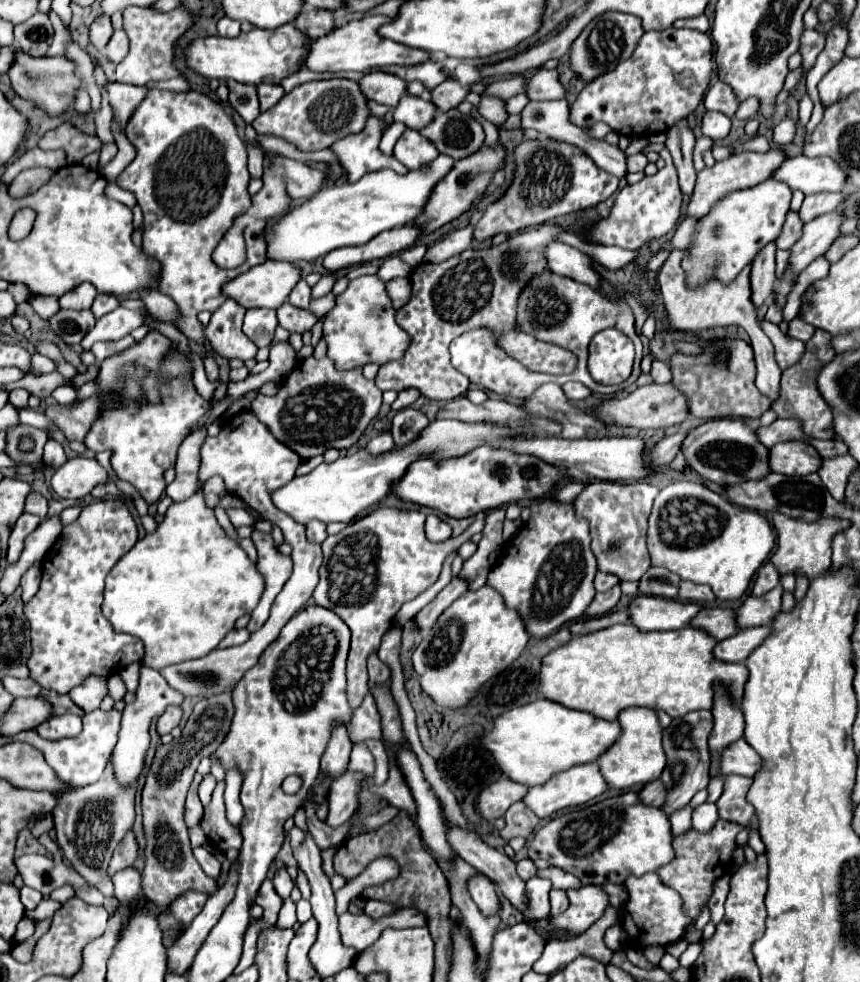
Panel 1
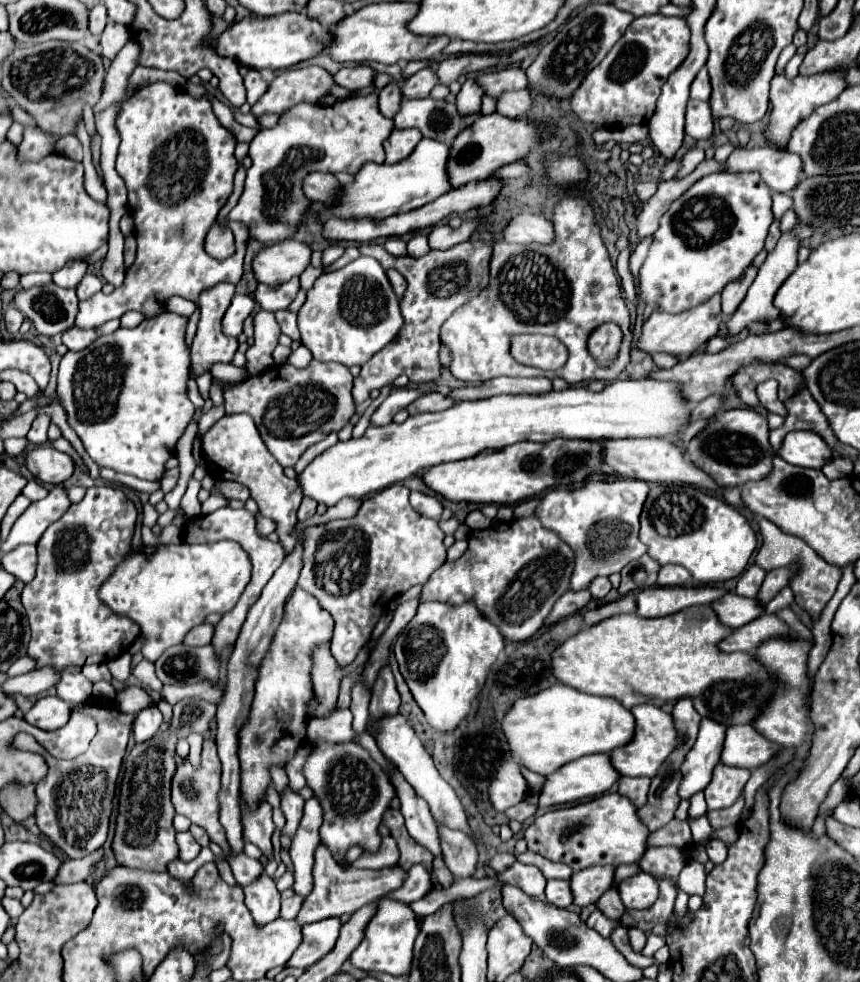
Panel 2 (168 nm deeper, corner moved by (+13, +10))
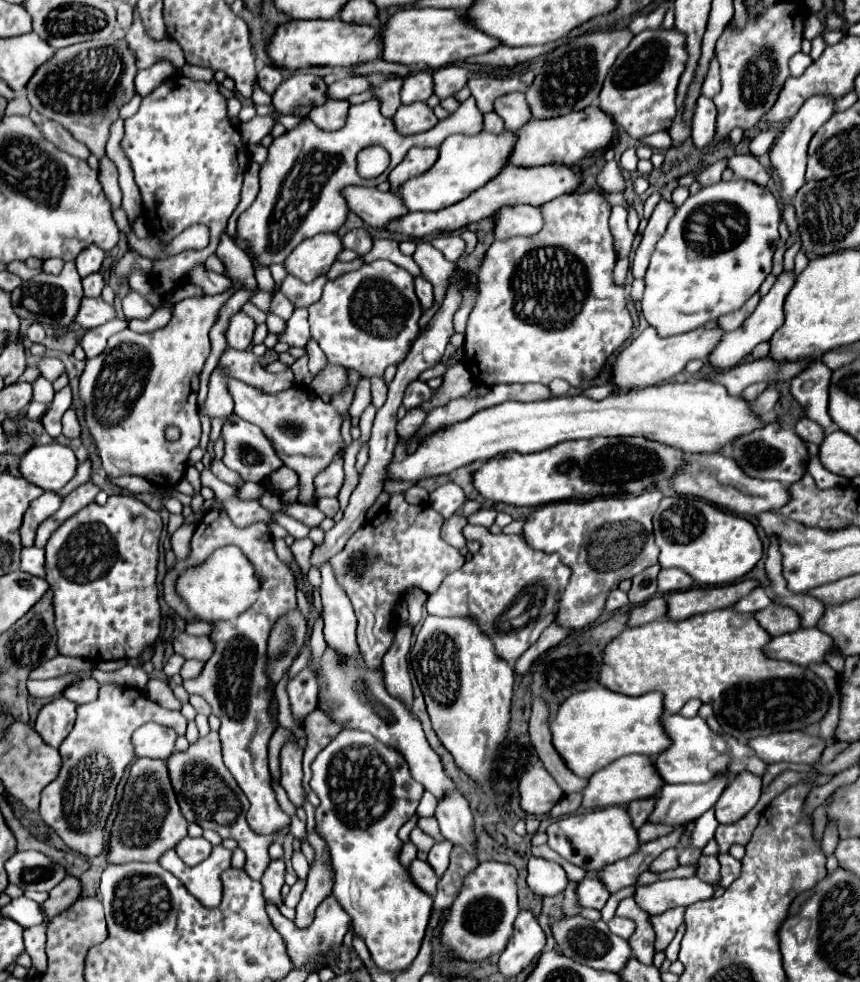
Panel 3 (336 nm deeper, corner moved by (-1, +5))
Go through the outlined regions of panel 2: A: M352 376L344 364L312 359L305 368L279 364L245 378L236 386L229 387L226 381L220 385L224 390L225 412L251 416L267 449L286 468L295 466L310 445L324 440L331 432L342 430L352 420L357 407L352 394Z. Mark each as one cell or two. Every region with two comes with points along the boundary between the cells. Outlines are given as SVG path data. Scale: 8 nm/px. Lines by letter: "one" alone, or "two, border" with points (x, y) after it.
A: one

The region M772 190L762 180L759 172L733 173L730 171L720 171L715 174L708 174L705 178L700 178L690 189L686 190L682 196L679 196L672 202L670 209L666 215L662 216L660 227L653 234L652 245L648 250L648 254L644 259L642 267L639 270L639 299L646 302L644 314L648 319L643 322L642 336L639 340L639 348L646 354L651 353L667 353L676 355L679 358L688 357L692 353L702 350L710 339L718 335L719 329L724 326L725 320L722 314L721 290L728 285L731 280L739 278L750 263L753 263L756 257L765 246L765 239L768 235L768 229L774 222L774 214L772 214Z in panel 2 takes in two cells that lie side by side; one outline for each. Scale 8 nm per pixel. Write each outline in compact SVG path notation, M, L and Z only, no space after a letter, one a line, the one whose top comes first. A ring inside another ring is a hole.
M720 171L715 174L708 174L705 178L700 178L700 180L693 186L690 186L690 189L686 190L682 196L676 198L676 200L672 202L670 209L666 212L666 215L662 216L660 227L653 234L652 245L650 245L648 254L639 270L639 299L646 302L643 315L651 315L651 311L654 309L661 309L674 314L690 310L690 307L699 306L699 304L706 302L706 300L710 299L714 294L721 293L721 290L724 290L724 287L727 286L731 280L739 278L742 273L744 273L747 266L753 263L754 257L764 249L768 229L775 220L774 214L772 214L772 197L772 190L770 190L766 182L762 180L762 176L759 172L733 173L730 171Z
M717 293L699 306L690 307L690 310L682 311L679 314L654 309L648 319L643 322L642 336L639 338L638 345L646 354L667 353L679 358L688 357L692 353L702 350L710 339L718 335L719 329L724 324L721 293Z

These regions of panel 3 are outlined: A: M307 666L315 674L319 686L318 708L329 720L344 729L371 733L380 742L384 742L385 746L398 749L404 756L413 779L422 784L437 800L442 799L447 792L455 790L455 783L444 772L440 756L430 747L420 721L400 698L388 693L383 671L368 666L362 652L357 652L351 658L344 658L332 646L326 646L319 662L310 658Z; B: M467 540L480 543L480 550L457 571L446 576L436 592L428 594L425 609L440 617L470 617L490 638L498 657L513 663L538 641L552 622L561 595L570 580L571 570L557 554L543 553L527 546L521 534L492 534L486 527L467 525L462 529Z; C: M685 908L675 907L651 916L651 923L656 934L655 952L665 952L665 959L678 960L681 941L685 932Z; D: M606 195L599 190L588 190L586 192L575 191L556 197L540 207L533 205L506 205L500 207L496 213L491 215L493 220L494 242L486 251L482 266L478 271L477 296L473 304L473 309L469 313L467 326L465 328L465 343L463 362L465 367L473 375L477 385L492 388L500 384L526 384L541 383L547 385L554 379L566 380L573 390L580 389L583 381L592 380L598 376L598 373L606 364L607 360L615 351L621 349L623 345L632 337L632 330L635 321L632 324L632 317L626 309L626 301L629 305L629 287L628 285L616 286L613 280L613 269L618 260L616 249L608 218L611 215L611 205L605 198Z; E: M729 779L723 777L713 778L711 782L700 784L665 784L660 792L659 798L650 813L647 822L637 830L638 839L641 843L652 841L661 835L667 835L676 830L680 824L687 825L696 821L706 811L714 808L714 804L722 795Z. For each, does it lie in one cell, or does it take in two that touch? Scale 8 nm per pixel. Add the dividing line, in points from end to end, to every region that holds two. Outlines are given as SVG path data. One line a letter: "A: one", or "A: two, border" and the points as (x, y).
A: one
B: one
C: two, border (683, 922), (667, 944), (665, 952)
D: two, border (539, 207), (543, 224), (538, 231), (529, 235), (516, 235), (495, 240)
E: two, border (646, 822), (661, 823), (676, 826)

